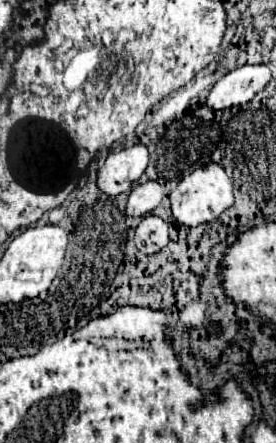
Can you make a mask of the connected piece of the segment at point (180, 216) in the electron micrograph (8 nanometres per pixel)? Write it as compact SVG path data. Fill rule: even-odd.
M210 162L206 166L196 168L190 176L182 178L180 184L170 194L174 220L184 224L184 226L198 226L198 224L216 220L226 208L230 208L234 204L232 188L234 188L232 180L226 176L226 172L224 172L224 168L220 164Z

